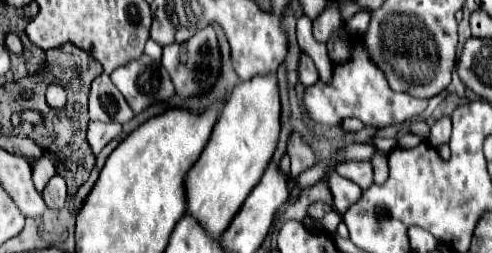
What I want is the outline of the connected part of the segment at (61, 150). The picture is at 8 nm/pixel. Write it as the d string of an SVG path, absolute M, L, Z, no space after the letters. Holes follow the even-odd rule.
M64 44L60 48L52 48L52 50L46 52L46 68L44 68L44 72L28 78L28 90L32 92L32 96L28 100L28 108L24 108L24 110L38 110L44 116L44 124L40 128L36 128L36 126L30 128L26 134L40 148L44 148L46 152L54 150L54 154L56 154L56 158L54 158L56 170L58 170L60 176L64 176L64 180L68 184L68 194L74 194L80 188L80 184L90 176L90 172L94 168L94 162L96 162L96 158L94 158L94 154L90 150L90 144L86 140L88 92L90 92L92 80L96 80L102 74L102 68L92 56L88 56L88 52L84 52L80 48L74 48L78 54L70 56L70 54L66 54L68 48L72 48L72 44ZM50 82L60 84L68 94L68 102L60 110L50 108L46 98L44 98L46 88L50 86ZM54 114L56 114L56 120L54 120ZM56 126L60 126L60 128L56 128Z

